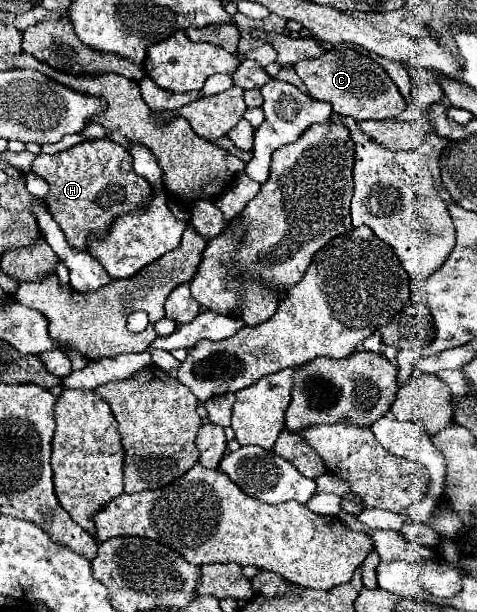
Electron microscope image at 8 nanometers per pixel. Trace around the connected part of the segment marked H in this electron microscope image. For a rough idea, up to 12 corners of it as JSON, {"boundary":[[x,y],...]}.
{"boundary":[[110,139],[42,153],[48,211],[86,249],[150,183]]}

